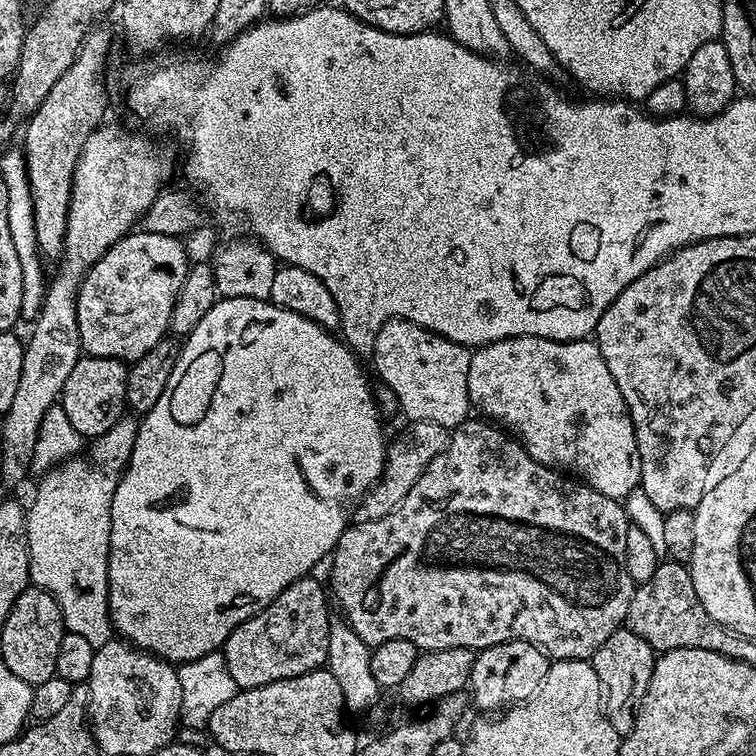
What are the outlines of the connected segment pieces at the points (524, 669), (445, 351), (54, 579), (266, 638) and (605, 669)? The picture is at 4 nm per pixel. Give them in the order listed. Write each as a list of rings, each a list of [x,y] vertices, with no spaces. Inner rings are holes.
[[[511,640],[479,649],[468,679],[471,703],[491,714],[507,710],[514,704],[523,704],[539,692],[548,673],[549,663],[550,657],[544,649],[525,640]]]
[[[387,320],[378,330],[370,364],[376,367],[385,389],[395,397],[395,407],[404,411],[408,422],[434,422],[454,429],[469,419],[472,403],[468,393],[470,358],[473,349],[450,342],[437,332],[409,320]]]
[[[131,418],[110,426],[106,434],[95,437],[87,445],[83,454],[75,455],[41,475],[36,497],[26,508],[29,581],[58,602],[65,629],[86,638],[86,642],[96,649],[114,636],[112,615],[108,613],[110,510],[114,490],[118,490],[118,482],[128,469],[139,429],[139,423]]]
[[[309,574],[286,586],[270,606],[242,622],[226,638],[222,653],[237,689],[266,686],[327,665],[332,625],[328,616],[330,596],[325,585],[323,588],[314,577]]]
[[[626,626],[617,628],[592,655],[590,662],[594,666],[594,674],[598,674],[604,714],[621,734],[627,734],[632,729],[634,697],[646,694],[646,686],[650,686],[650,674],[654,674],[657,655],[656,649],[650,646],[650,642],[646,642],[646,638],[638,638],[638,634]]]

